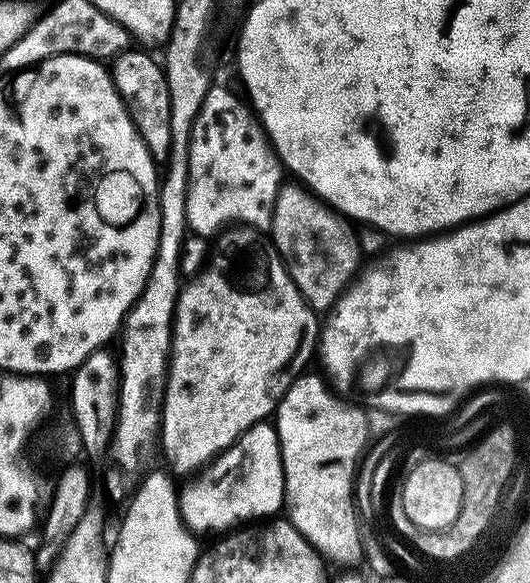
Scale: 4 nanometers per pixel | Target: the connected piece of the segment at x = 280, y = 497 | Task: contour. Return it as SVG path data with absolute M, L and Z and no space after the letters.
M269 421L257 422L190 480L177 491L178 510L184 526L195 535L218 536L243 524L254 524L277 515L274 513L283 509L286 500L282 445L277 429Z

